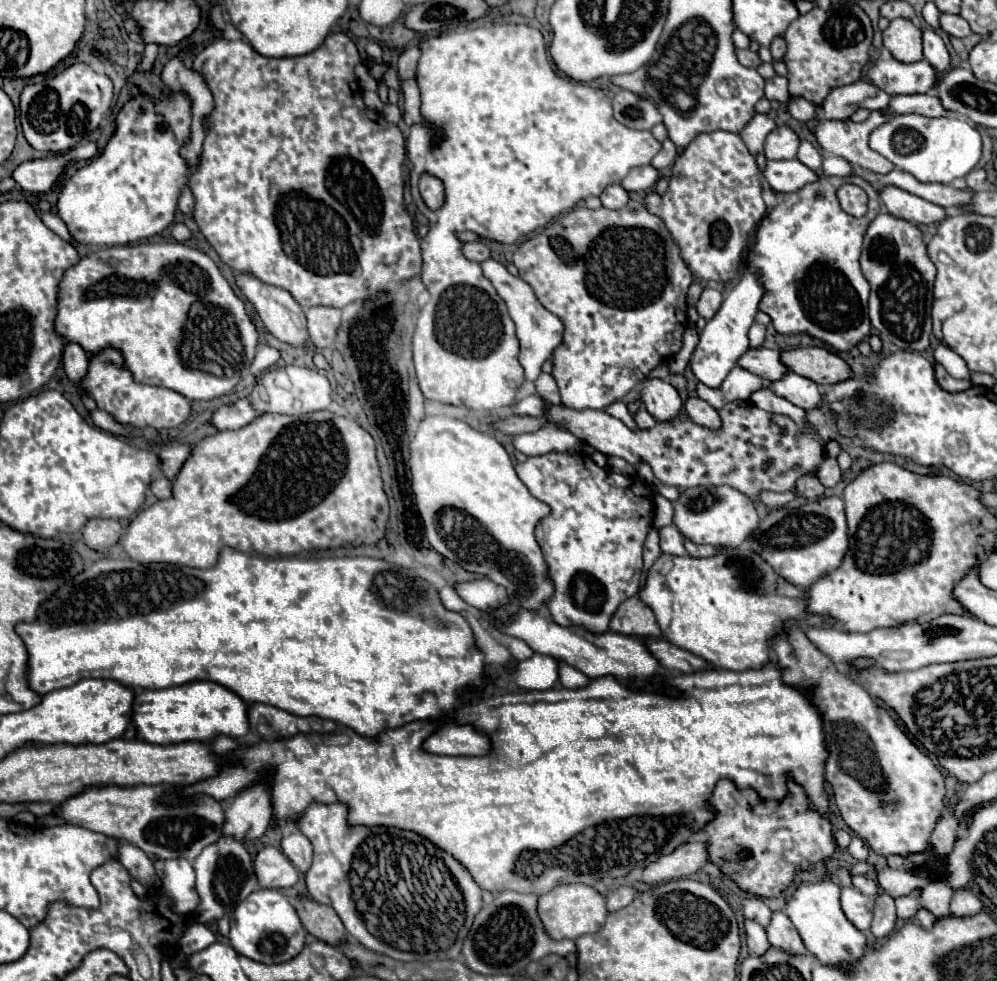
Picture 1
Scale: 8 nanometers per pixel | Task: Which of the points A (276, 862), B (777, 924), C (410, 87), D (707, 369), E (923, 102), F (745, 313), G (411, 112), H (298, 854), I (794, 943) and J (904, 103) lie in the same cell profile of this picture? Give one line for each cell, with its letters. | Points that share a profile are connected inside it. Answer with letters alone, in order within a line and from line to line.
A
B I
C G
D F
E J
H

